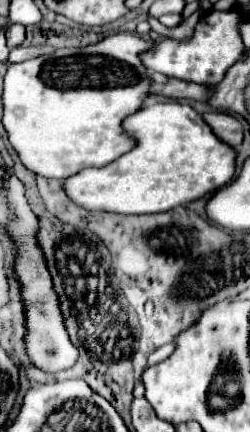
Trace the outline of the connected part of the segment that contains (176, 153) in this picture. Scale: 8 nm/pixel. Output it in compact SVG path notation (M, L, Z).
M154 103L144 105L140 111L124 119L124 133L136 141L132 151L118 157L102 169L84 169L64 179L64 193L82 209L88 211L110 211L124 215L162 213L178 205L186 205L204 197L210 191L224 187L234 175L234 149L222 143L206 125L206 121L190 107L182 103Z

